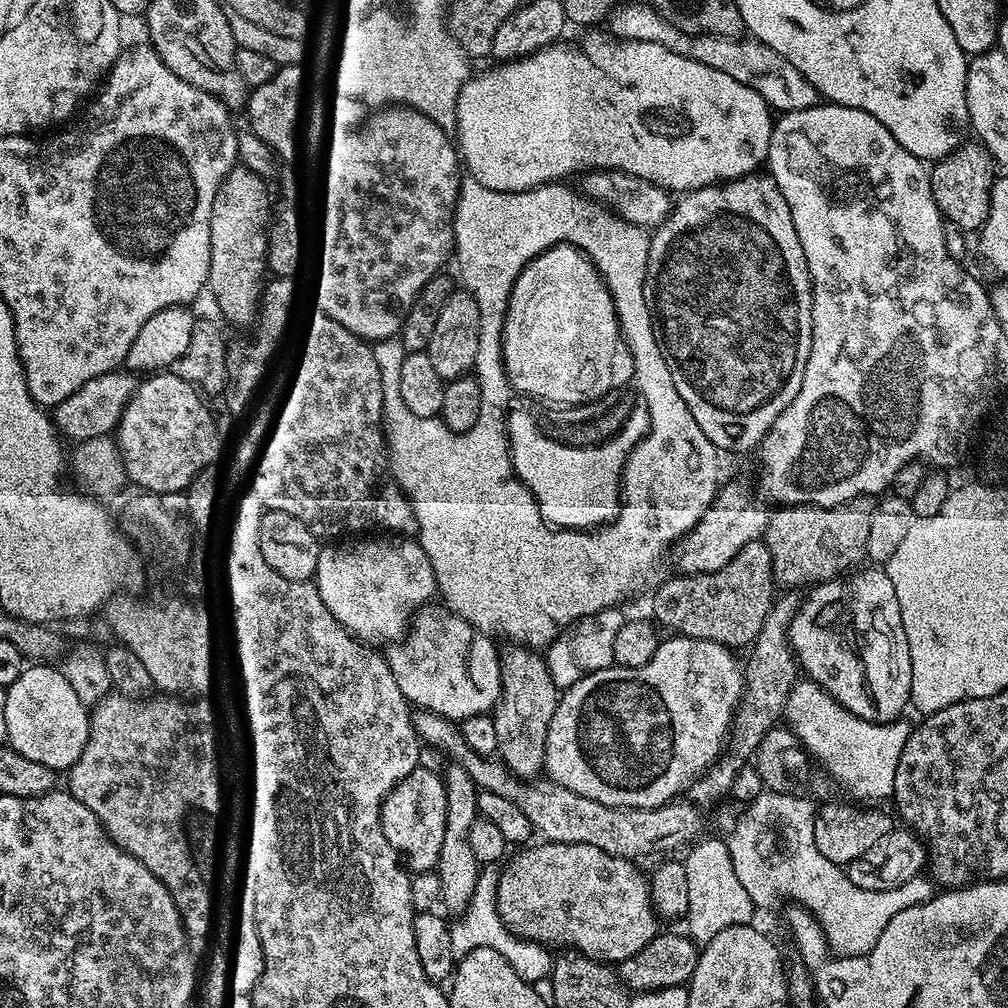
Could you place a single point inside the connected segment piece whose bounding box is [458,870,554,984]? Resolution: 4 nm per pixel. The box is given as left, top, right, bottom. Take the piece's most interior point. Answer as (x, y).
(483, 927)

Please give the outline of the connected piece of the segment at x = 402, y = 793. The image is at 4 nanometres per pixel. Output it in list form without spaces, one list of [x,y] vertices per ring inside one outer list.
[[[419,776],[402,784],[386,804],[386,824],[392,842],[410,864],[412,859],[413,869],[423,864],[439,865],[440,851],[448,833],[448,790],[445,781],[436,776]]]

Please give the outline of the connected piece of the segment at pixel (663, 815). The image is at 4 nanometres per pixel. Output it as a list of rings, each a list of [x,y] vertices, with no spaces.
[[[425,710],[417,711],[414,719],[421,741],[427,747],[429,744],[430,749],[437,752],[456,754],[456,758],[472,775],[477,789],[498,794],[498,798],[510,798],[510,802],[514,802],[530,818],[535,831],[544,835],[541,837],[545,841],[598,846],[598,850],[606,850],[606,854],[636,862],[639,856],[652,856],[655,852],[675,853],[672,852],[675,848],[683,849],[691,845],[704,828],[705,813],[691,802],[673,802],[663,804],[661,808],[611,808],[602,806],[602,802],[582,798],[582,794],[574,794],[574,790],[566,790],[566,786],[558,786],[547,778],[525,782],[509,771],[499,759],[481,756],[468,743],[457,721]]]

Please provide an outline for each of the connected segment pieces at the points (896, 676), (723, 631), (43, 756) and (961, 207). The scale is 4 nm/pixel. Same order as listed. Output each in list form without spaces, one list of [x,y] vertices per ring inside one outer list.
[[[868,566],[865,572],[855,572],[853,571],[851,574],[845,575],[843,578],[826,580],[823,584],[815,585],[807,593],[809,596],[803,599],[799,611],[796,612],[796,617],[792,619],[789,639],[792,642],[792,651],[796,654],[796,663],[802,669],[803,675],[807,679],[813,680],[815,684],[822,685],[843,708],[850,710],[850,714],[854,714],[866,722],[891,724],[899,721],[903,717],[900,715],[903,714],[904,707],[909,707],[909,696],[911,694],[910,648],[907,646],[906,634],[902,626],[902,610],[898,610],[898,594],[894,594],[894,582],[890,582],[887,571],[881,570],[876,566]]]
[[[763,539],[750,542],[742,546],[742,550],[722,570],[702,574],[701,576],[685,576],[676,574],[673,580],[668,580],[656,592],[652,600],[652,612],[655,623],[662,626],[665,624],[669,633],[678,636],[689,636],[695,640],[709,640],[725,644],[733,650],[747,649],[758,638],[762,626],[772,609],[774,599],[774,581],[772,578],[772,559],[770,550],[764,545]]]
[[[36,662],[25,666],[14,682],[3,693],[6,706],[2,715],[6,718],[7,747],[13,748],[22,758],[42,762],[53,770],[67,770],[80,756],[88,737],[89,709],[74,694],[74,686],[66,682],[63,671],[48,662]]]
[[[965,142],[951,155],[931,165],[932,193],[940,215],[947,223],[960,228],[965,234],[979,233],[990,214],[994,183],[992,168],[994,169],[993,158],[979,142]]]

